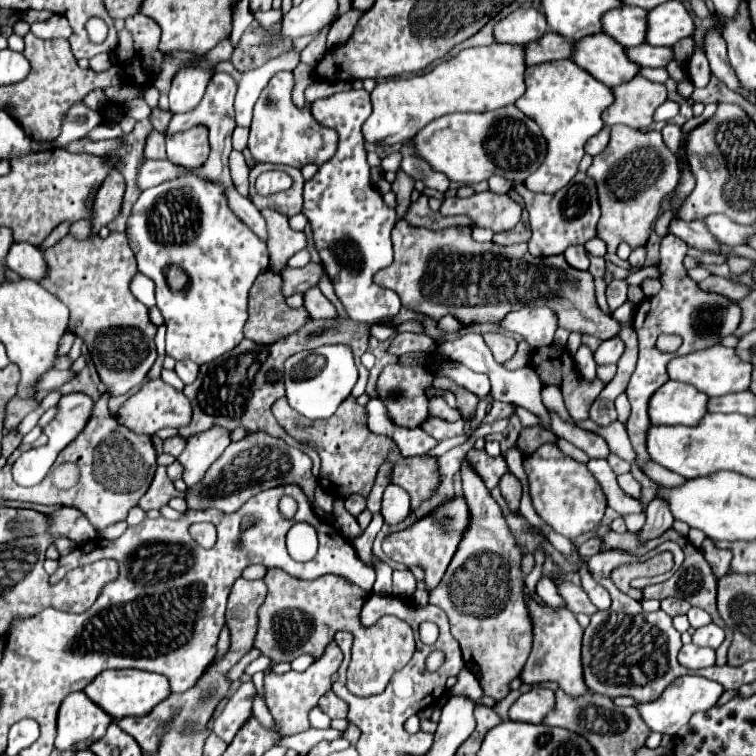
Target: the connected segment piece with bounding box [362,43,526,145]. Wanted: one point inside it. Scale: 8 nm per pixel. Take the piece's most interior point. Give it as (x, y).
(480, 79)

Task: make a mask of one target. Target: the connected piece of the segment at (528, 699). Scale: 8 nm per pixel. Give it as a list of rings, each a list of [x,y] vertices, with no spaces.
[[[534,687],[520,695],[510,707],[510,719],[524,723],[540,723],[556,705],[556,693],[552,689]]]

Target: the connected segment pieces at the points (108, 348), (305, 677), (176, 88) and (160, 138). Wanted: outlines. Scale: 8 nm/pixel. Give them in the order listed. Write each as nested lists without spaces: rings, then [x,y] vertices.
[[[112,231],[108,239],[94,237],[88,241],[76,241],[72,237],[62,237],[56,245],[44,251],[44,259],[48,263],[48,271],[40,285],[44,285],[44,289],[54,293],[70,309],[68,329],[72,329],[76,335],[80,335],[86,341],[90,349],[90,357],[106,389],[112,389],[112,395],[124,395],[130,389],[140,387],[150,367],[156,361],[156,345],[154,345],[156,325],[148,317],[148,307],[140,303],[130,291],[130,281],[138,273],[138,267],[136,267],[136,257],[128,245],[126,235]]]
[[[332,641],[324,655],[320,659],[316,659],[306,671],[298,673],[298,671],[288,671],[284,675],[274,675],[268,673],[264,679],[264,689],[266,689],[266,705],[268,711],[272,713],[274,721],[278,723],[278,733],[280,737],[290,737],[290,735],[298,735],[310,729],[310,721],[308,721],[308,713],[312,707],[318,705],[318,699],[330,691],[332,687],[332,675],[338,671],[340,663],[342,663],[344,655],[340,651],[340,647],[336,645],[336,641]]]
[[[202,69],[180,71],[172,79],[172,87],[170,87],[170,111],[174,115],[192,111],[200,103],[208,81],[210,81],[210,73]]]
[[[150,133],[144,149],[146,159],[166,159],[166,149],[164,149],[164,133]]]

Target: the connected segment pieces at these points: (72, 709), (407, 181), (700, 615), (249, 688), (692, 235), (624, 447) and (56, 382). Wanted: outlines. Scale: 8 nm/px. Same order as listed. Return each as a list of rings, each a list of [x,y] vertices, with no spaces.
[[[70,693],[64,703],[60,705],[60,717],[58,717],[58,737],[56,737],[56,743],[54,747],[60,749],[60,751],[82,751],[82,749],[90,749],[92,743],[100,741],[110,723],[114,719],[104,711],[100,709],[94,701],[90,701],[90,697],[86,693]]]
[[[398,169],[396,171],[396,181],[392,183],[392,191],[398,197],[398,207],[396,207],[398,219],[406,213],[406,209],[410,205],[410,193],[412,193],[412,189],[414,189],[414,179],[408,177],[402,169]]]
[[[692,607],[692,609],[688,611],[688,621],[690,621],[690,625],[692,625],[694,629],[698,629],[698,627],[708,625],[712,619],[710,619],[710,615],[708,615],[706,611],[702,611],[702,609],[698,609],[698,607]]]
[[[246,681],[240,685],[240,689],[228,699],[224,711],[216,717],[214,721],[214,733],[230,743],[234,739],[234,735],[244,727],[244,723],[248,723],[248,719],[252,717],[252,701],[256,695],[256,687],[252,681]]]
[[[672,219],[668,233],[688,241],[690,247],[696,247],[698,251],[714,251],[722,253],[718,247],[718,241],[706,231],[702,221],[682,221],[682,219]]]
[[[584,421],[584,423],[578,423],[578,425],[584,427],[584,429],[590,429],[590,431],[594,431],[594,433],[598,433],[598,435],[602,435],[602,437],[606,439],[610,451],[616,453],[618,457],[626,459],[628,463],[634,461],[634,455],[636,455],[636,453],[634,453],[632,445],[630,445],[630,439],[628,439],[626,425],[624,425],[624,423],[616,421],[616,423],[608,425],[608,427],[600,427],[600,425],[592,425],[592,421]]]
[[[54,369],[54,371],[48,371],[46,375],[42,375],[42,379],[40,379],[40,383],[38,383],[38,389],[40,391],[54,391],[54,389],[58,389],[58,387],[62,387],[64,383],[68,383],[70,379],[74,379],[78,373],[76,371],[72,371],[72,369],[66,369],[66,371],[58,371],[58,369]]]

